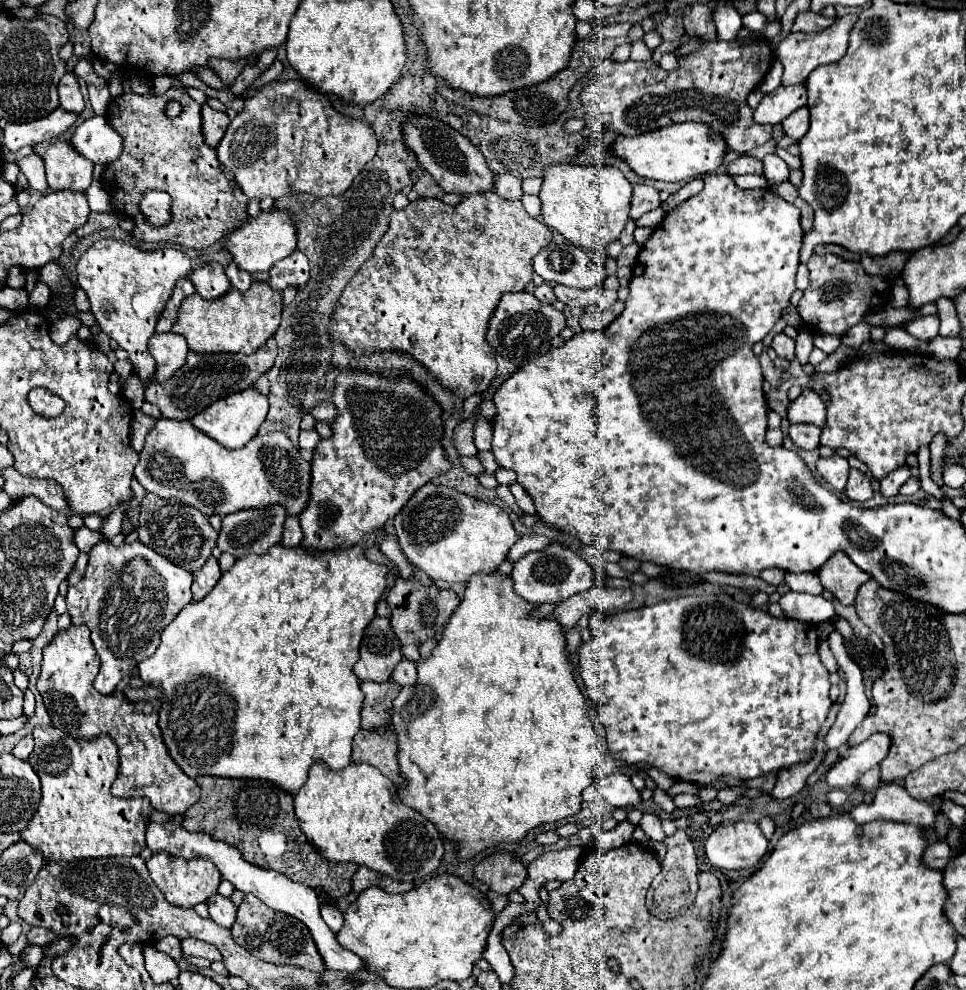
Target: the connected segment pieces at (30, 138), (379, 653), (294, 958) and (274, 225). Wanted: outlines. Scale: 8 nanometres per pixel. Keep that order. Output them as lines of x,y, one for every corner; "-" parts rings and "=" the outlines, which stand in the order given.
57,108
45,118
39,118
35,122
7,124
3,146
9,150
19,150
21,146
35,146
39,142
61,136
67,128
75,124
75,120
77,120
75,114
67,114
63,108
=
375,616
367,626
361,640
361,658
353,666
359,680
385,682
391,678
393,668
403,660
401,642
395,636
387,618
=
245,894
243,904
237,910
237,920
233,924
233,938
243,948
251,950
257,958
269,962
269,964
287,964
287,966
299,966
313,972
323,972
323,962
319,962
319,952
315,950
315,942
309,936
309,930
299,922
297,918
291,918
283,912
275,912
267,908
259,898
=
275,210
275,212
261,212
257,218
251,218
247,224
239,226
235,232
227,236
223,242
223,250
229,252
231,262
237,264
239,270
245,272
259,272
259,270
271,270
275,262
281,258
287,258
297,248
297,226
293,216
287,212

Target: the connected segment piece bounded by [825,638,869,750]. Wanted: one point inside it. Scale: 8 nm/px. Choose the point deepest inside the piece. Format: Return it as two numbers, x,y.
856,706

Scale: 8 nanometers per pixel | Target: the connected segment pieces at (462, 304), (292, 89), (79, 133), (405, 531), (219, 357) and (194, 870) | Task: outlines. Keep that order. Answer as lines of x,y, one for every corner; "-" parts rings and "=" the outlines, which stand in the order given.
479,194
479,196
467,196
463,198
459,204
455,206
449,206
437,198
419,198
415,202
409,202
403,210
395,210
391,214
391,226
389,226
389,232
381,238
381,242
377,244
373,256
357,270
357,274
351,278
351,282
345,286
345,290
341,292
339,296
339,302
331,314
331,324
329,324
329,336
333,342
339,342
343,346
347,346
349,350
353,350
353,354
359,358
363,354
373,354
375,350
377,352
385,352
385,350
393,350
393,352
405,352
409,356
413,356
417,362
421,362
427,372
449,392
453,392
455,396
459,398
469,398
473,394
479,394
483,392
489,382
493,380
495,372
497,372
497,362
495,362
495,352
493,348
487,344
485,340
485,334
487,334
487,328
489,328
489,320
495,312
495,306
499,304
501,296
507,294
507,292
523,292
525,286
531,282
531,276
533,276
533,266
531,266
531,260
533,256
539,252
539,248
547,246
551,242
551,230
539,222
537,218
531,218
521,200
505,200
497,194
=
273,80
271,84
263,86
255,96
245,100
245,108
229,124
223,142
217,146
217,158
227,170
233,172
235,182
239,184
239,188
247,198
263,200
265,196
271,196
279,200
289,192
293,194
309,192
317,198
325,198
325,196
341,196
351,186
361,166
365,166
365,162
369,162
375,156
375,150
377,150
377,138
369,124
335,112
325,96
305,86
301,80
289,80
289,82
=
93,116
81,122
75,128
69,142
79,154
83,154
83,158
91,160
93,164
115,162
123,146
123,140
119,138
119,134
109,126
107,118
103,116
=
435,482
421,486
393,520
401,550
405,552
409,562
415,568
423,570
431,580
445,580
449,584
467,582
469,576
477,572
493,574
497,566
507,558
509,548
517,542
517,532
509,520
509,514
503,508
489,502
481,502
477,498
471,498
467,494
461,494
453,488
=
269,338
263,348
257,352
243,356
243,354
195,354
189,352
185,366
165,384
149,382
145,390
145,400
151,404
157,404
161,408
161,414
175,420
189,420
199,410
205,410
211,402
225,398
229,394
235,394
239,390
247,390
261,374
265,374
277,356
277,342
275,338
=
157,852
147,860
147,868
149,868
153,882
165,894
165,898
171,904
183,906
183,908
193,908
199,902
207,902
213,894
217,894
217,888
221,882
219,870
209,860
189,860
187,862
181,858
171,858
171,854

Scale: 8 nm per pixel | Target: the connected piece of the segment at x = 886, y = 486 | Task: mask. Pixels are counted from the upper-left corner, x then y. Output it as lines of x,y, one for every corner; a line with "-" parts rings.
901,466
899,470
895,470
895,474
889,474
887,478
881,480
881,494
885,498
893,498
899,494
899,488
909,480
911,472
909,472
909,466

